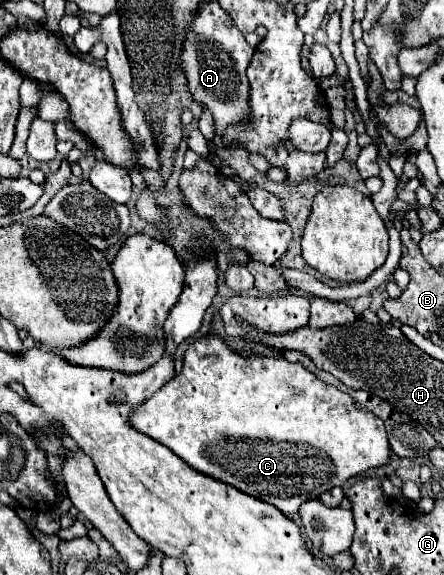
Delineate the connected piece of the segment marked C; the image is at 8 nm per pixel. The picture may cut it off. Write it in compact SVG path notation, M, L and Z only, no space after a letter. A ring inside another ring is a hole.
M207 334L187 348L185 360L183 360L183 370L171 382L167 382L161 390L157 390L147 402L139 404L131 414L131 422L139 432L143 432L143 434L155 438L157 442L165 444L169 450L173 450L181 460L185 460L195 470L199 470L207 476L213 476L213 478L217 478L225 484L231 484L237 490L241 490L249 496L255 496L255 498L259 498L267 504L273 504L285 516L297 514L297 510L303 502L307 502L311 498L317 498L319 494L323 494L323 492L327 492L335 486L343 486L353 476L357 476L361 472L367 472L371 468L381 468L381 466L389 464L391 454L393 454L391 446L389 446L389 440L387 440L387 434L385 434L383 420L377 418L373 412L363 410L363 406L359 406L349 394L337 390L335 386L323 384L309 370L305 370L299 362L291 364L291 362L287 362L285 358L279 358L279 356L275 356L275 358L273 356L247 356L245 358L245 356L229 350L229 346L217 334Z

